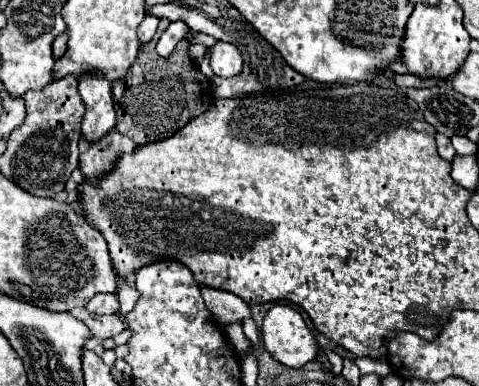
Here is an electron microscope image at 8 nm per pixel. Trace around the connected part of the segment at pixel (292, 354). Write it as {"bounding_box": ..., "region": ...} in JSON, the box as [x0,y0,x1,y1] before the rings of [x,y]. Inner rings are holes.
{"bounding_box":[262,305,320,369],"region":[[[274,305],[266,313],[262,341],[276,361],[292,369],[300,369],[308,361],[314,361],[320,351],[304,317],[288,305]]]}

